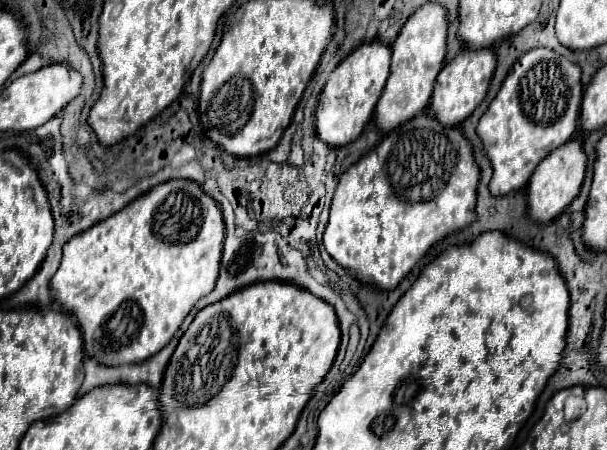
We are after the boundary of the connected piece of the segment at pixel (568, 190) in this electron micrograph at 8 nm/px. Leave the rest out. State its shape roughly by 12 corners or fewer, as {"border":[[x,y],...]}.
{"border":[[579,141],[549,153],[527,185],[537,223],[579,195],[587,157]]}

